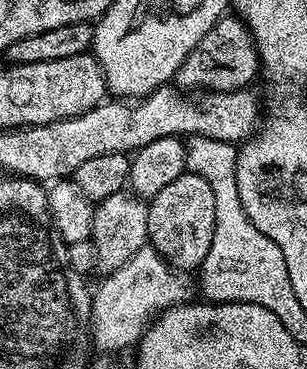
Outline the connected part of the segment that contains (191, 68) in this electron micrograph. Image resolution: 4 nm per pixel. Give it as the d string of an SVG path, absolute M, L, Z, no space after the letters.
M224 16L217 24L213 24L213 28L209 28L209 32L205 32L205 36L201 36L197 48L185 56L185 64L181 64L173 82L187 92L228 94L250 87L250 82L255 77L258 79L260 74L259 53L247 25L238 16Z

